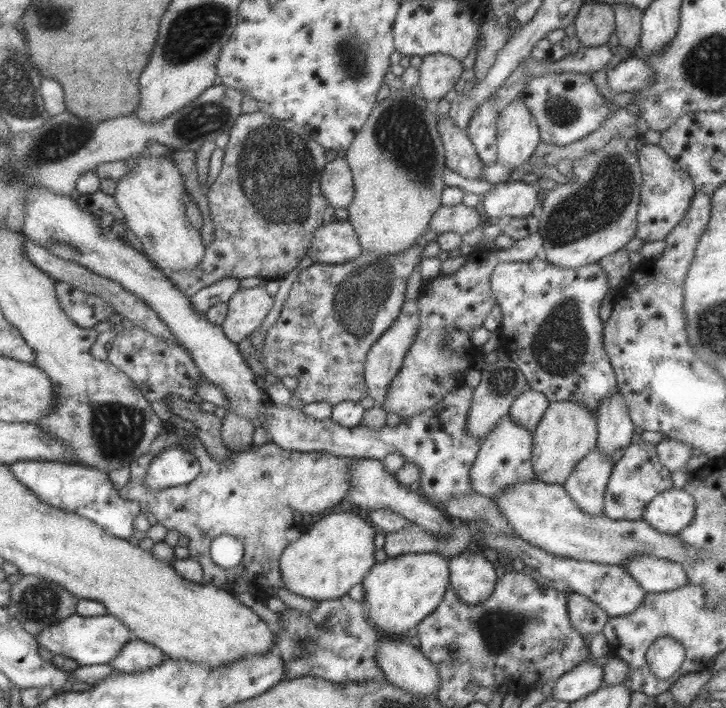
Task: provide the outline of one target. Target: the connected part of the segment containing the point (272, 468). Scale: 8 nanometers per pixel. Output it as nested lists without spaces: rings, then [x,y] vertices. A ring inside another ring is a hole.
[[[168,420],[151,441],[147,454],[128,465],[129,480],[116,491],[119,498],[137,501],[140,512],[153,514],[156,523],[167,531],[174,530],[188,537],[188,556],[200,564],[203,584],[213,585],[233,596],[249,593],[257,602],[263,603],[268,596],[275,596],[277,589],[283,589],[279,555],[303,531],[302,524],[293,520],[293,512],[324,514],[343,498],[347,499],[350,487],[347,467],[351,461],[353,458],[333,456],[323,451],[282,450],[267,440],[262,445],[253,444],[245,452],[231,451],[229,462],[218,464],[195,435],[178,435]],[[173,446],[195,456],[199,462],[199,474],[187,484],[147,491],[142,476],[153,456]],[[223,534],[235,536],[243,543],[243,556],[236,567],[221,568],[211,560],[210,542]]]

